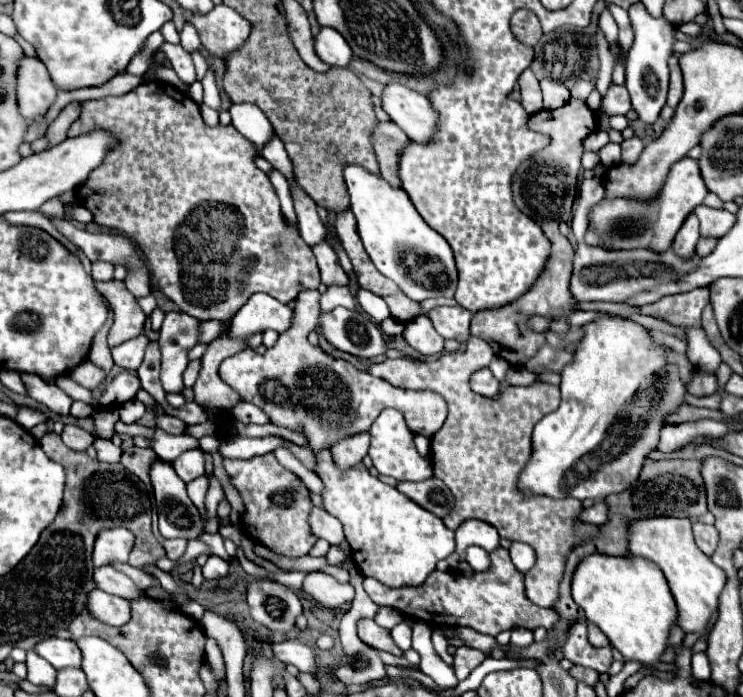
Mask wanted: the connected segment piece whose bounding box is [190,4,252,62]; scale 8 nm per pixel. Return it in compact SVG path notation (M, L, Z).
M226 4L214 6L206 16L192 14L190 22L196 26L206 50L224 62L228 54L246 44L252 32L252 24Z

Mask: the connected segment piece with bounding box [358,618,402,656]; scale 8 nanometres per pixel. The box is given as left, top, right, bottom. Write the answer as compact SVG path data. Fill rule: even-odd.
M362 618L358 620L358 636L362 642L374 646L374 648L380 648L380 650L386 650L394 656L402 656L402 650L398 650L398 646L394 644L392 636L390 636L390 630L378 626L372 618Z

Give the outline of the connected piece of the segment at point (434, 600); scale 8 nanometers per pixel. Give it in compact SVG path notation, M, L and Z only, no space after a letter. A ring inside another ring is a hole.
M498 548L490 554L492 568L488 572L478 572L470 578L462 576L458 570L440 572L434 570L420 586L400 586L390 588L376 578L364 578L364 590L378 606L390 606L406 616L420 618L428 626L468 626L480 634L496 636L502 630L528 628L534 630L544 626L554 628L560 622L560 614L554 608L540 608L532 604L524 594L524 574L517 570L510 560L506 548ZM500 566L500 574L498 574Z

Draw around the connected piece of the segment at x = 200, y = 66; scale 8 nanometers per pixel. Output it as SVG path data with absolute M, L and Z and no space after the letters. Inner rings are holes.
M194 50L194 52L192 52L192 60L194 60L194 66L196 66L198 80L202 80L202 78L204 78L204 74L206 74L206 70L208 70L208 62L206 62L204 54L202 54L202 52L198 52L198 50Z

